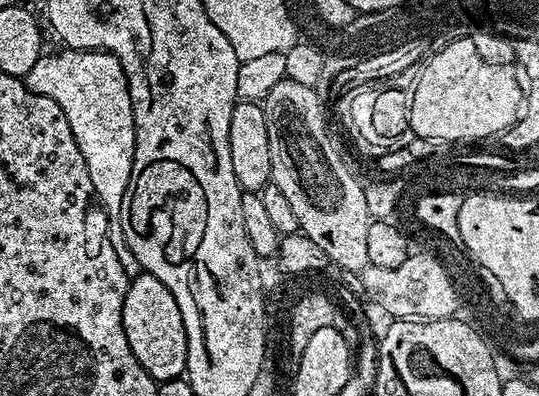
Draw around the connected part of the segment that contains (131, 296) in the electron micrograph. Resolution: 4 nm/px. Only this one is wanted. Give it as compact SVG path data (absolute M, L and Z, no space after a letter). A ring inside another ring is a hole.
M142 271L141 275L129 281L123 302L123 330L127 334L127 342L131 342L135 358L139 358L143 370L147 370L154 380L176 380L185 372L189 347L179 306L171 290L167 290L167 286L149 272Z

